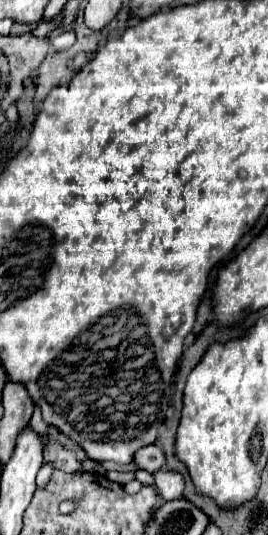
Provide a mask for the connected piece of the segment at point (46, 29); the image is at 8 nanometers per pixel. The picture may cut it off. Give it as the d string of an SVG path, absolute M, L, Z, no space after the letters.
M56 17L56 19L50 21L50 23L42 21L32 33L34 33L36 37L40 37L40 39L48 39L48 35L50 35L54 29L58 29L58 27L62 27L62 17Z

